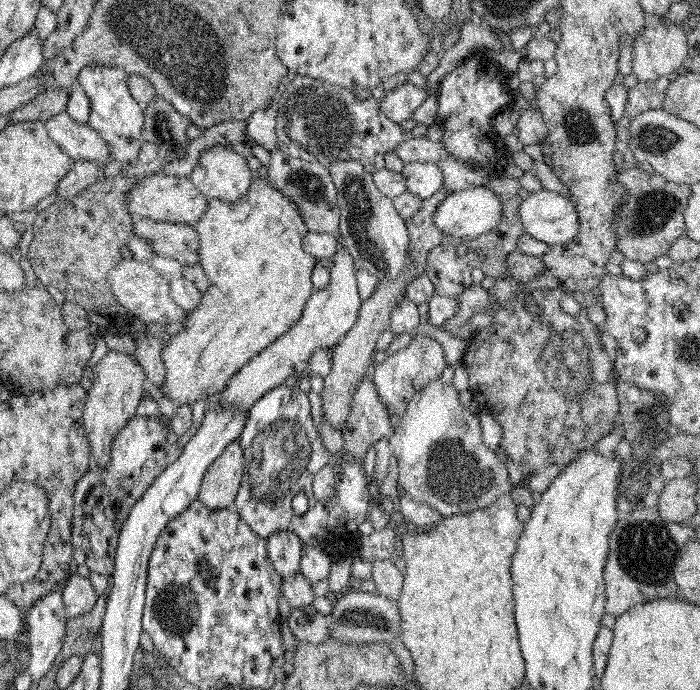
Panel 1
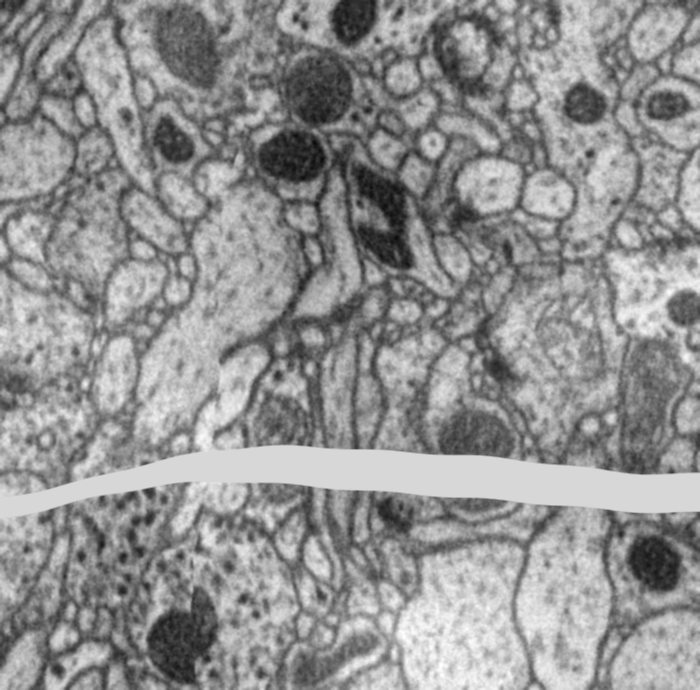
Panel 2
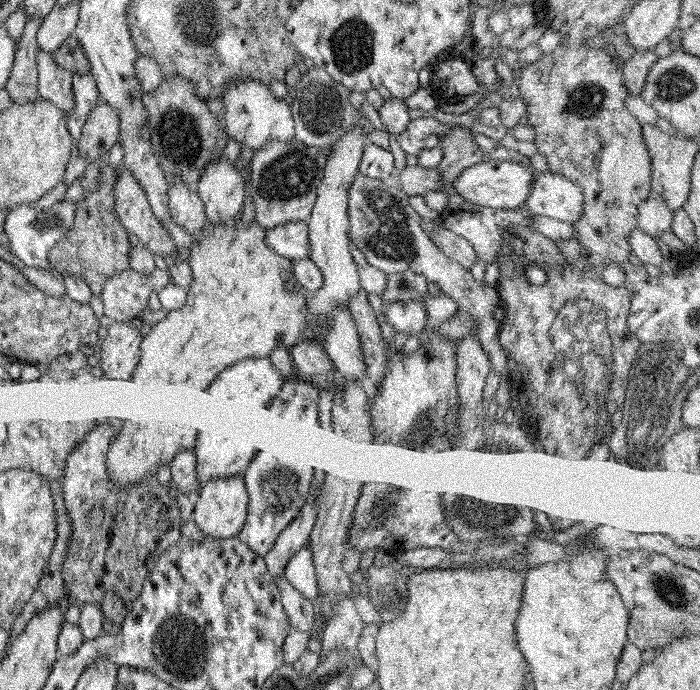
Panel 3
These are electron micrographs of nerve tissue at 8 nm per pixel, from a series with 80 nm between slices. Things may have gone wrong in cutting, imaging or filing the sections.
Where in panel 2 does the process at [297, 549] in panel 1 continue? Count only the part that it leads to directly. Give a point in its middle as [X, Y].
[288, 539]

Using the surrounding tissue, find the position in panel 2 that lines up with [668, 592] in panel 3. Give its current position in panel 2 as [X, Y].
[654, 569]

